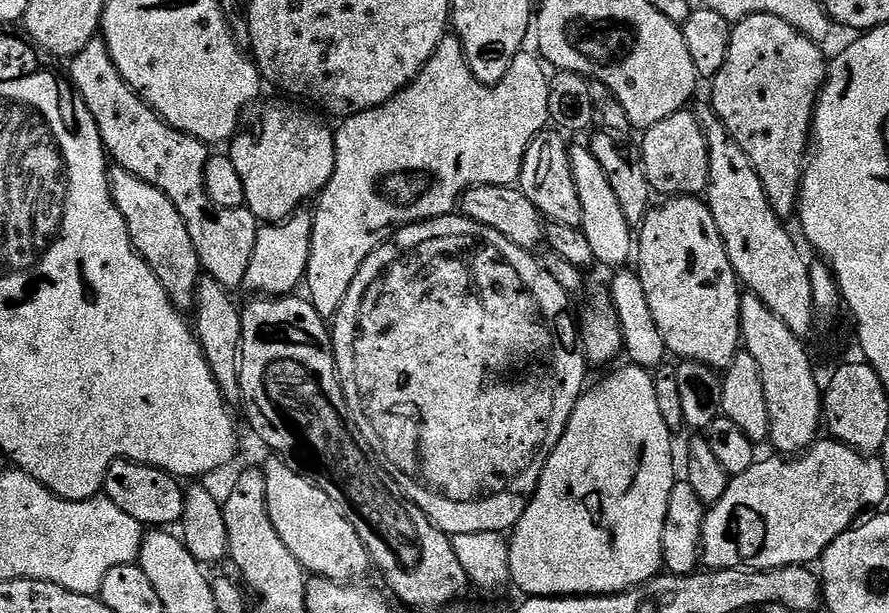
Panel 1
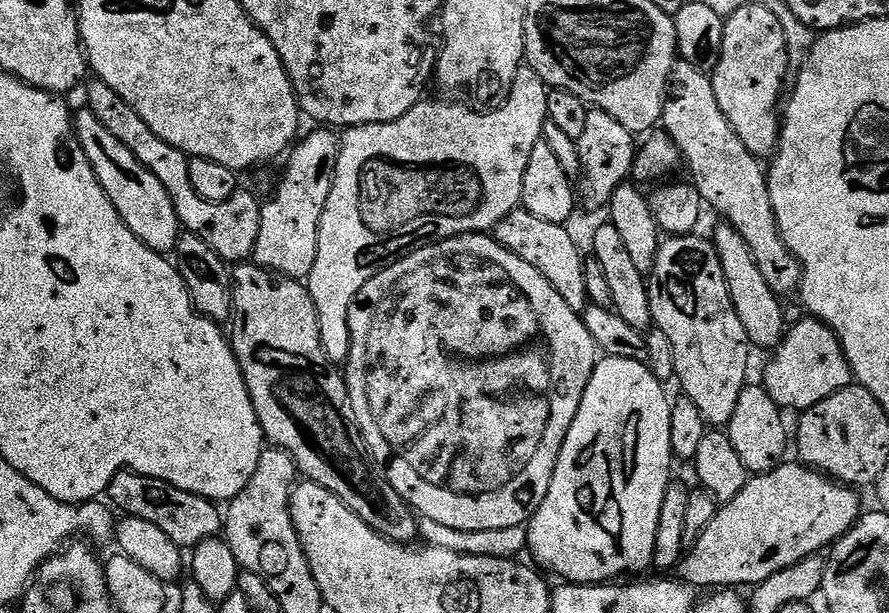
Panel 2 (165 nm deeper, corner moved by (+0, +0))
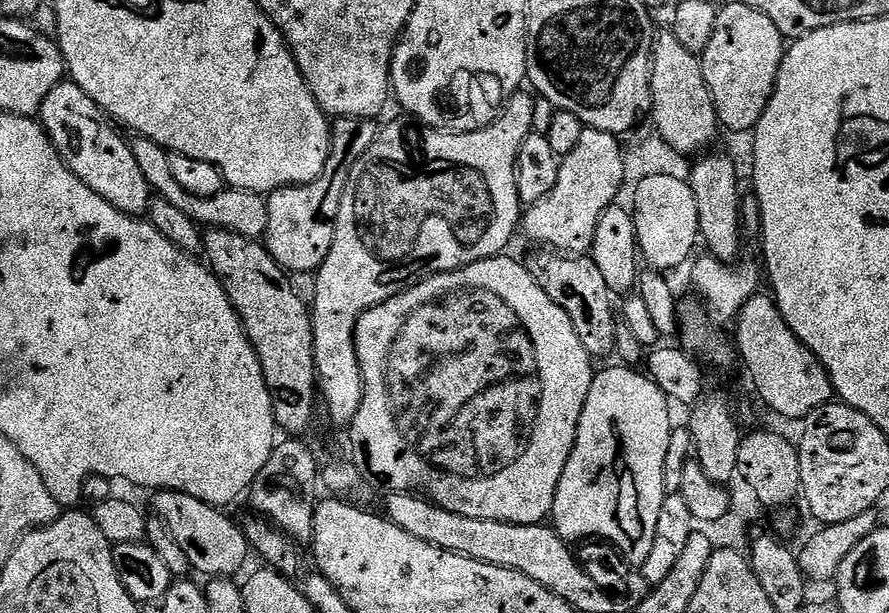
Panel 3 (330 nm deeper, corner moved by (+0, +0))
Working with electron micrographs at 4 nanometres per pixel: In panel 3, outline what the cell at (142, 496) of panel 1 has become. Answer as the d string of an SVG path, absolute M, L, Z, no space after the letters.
M157 491L152 500L155 515L174 534L174 542L182 546L186 558L190 558L192 572L201 572L204 578L232 578L244 568L250 557L248 540L244 537L244 529L227 516L227 511L217 505L207 504L190 494L181 492Z

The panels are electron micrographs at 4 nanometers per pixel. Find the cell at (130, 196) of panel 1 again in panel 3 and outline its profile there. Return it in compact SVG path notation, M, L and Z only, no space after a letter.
M61 82L54 86L54 90L46 94L46 102L42 102L38 119L66 166L79 180L86 182L94 194L127 216L140 218L149 211L154 193L146 182L146 174L142 174L134 158L129 141L124 141L111 128L113 125L106 119L104 109L95 104L77 84Z

